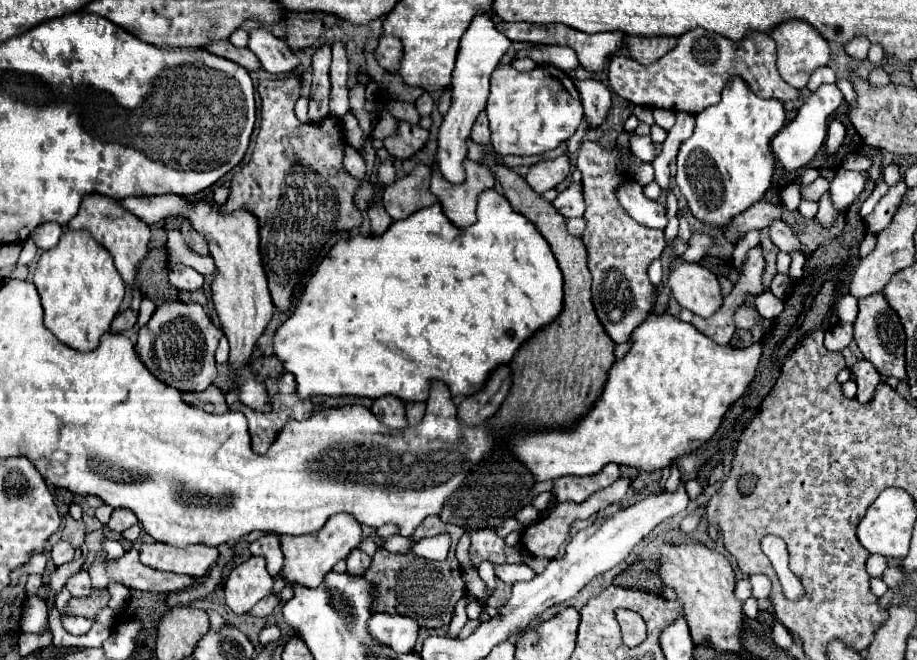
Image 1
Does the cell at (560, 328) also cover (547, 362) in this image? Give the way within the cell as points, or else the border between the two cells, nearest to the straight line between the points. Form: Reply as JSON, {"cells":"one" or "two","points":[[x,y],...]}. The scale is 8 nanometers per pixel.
{"cells":"one","points":[[564,350]]}

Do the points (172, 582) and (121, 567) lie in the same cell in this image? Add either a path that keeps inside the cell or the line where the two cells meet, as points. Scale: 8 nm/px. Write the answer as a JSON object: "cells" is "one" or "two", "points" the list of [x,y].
{"cells":"one","points":[[147,574]]}

